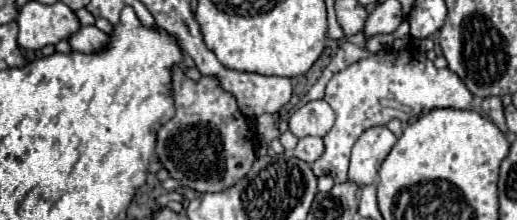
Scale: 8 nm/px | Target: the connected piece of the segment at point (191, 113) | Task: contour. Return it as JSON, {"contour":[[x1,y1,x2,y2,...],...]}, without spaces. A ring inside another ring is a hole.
{"contour":[[179,66,171,68,171,94,175,102,175,116,165,122,157,132,157,160,169,172,173,180,181,184,181,188,193,188,201,194,213,194,229,190,237,180,245,178,249,168,255,162,255,132,249,128,247,116,243,116,243,134,241,134,241,110,237,108,237,100,233,94,225,92,215,76,201,76,199,82,185,76]]}

